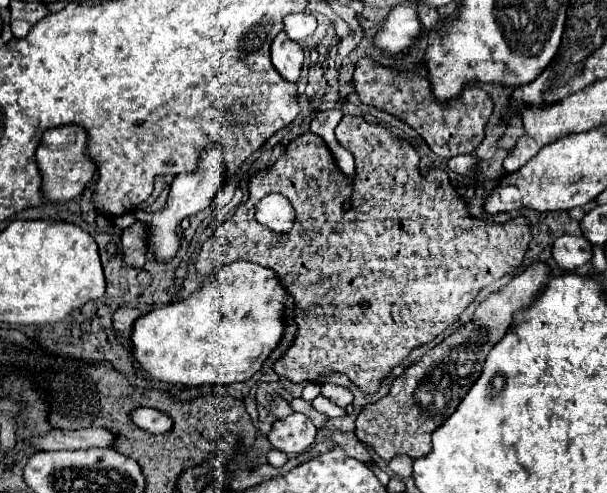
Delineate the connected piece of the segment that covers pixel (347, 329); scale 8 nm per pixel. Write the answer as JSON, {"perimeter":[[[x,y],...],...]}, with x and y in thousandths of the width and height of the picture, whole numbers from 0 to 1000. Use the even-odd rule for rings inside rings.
{"perimeter":[[[567,233],[563,245],[557,249],[554,258],[554,282],[563,298],[570,298],[583,323],[586,323],[586,355],[580,363],[570,363],[544,302],[537,298],[537,290],[530,286],[530,278],[517,274],[517,270],[504,270],[491,282],[484,282],[471,310],[455,327],[448,331],[438,347],[432,351],[422,351],[415,363],[412,363],[412,400],[405,412],[392,416],[386,440],[379,440],[376,448],[369,448],[356,469],[353,477],[333,497],[333,509],[326,517],[326,529],[323,529],[323,546],[333,554],[333,558],[343,558],[349,554],[356,542],[366,542],[366,538],[376,538],[382,529],[418,529],[425,538],[438,538],[442,546],[451,546],[458,558],[465,558],[465,574],[471,578],[474,594],[488,606],[488,655],[491,655],[491,675],[488,675],[488,688],[484,688],[484,700],[455,732],[451,740],[451,753],[461,761],[461,765],[471,765],[478,773],[517,773],[530,761],[544,761],[547,753],[554,757],[563,757],[563,761],[573,761],[577,773],[583,773],[600,797],[619,797],[623,785],[626,785],[626,773],[646,753],[646,744],[652,744],[656,736],[662,736],[672,716],[689,704],[689,700],[699,700],[705,692],[712,692],[718,680],[725,680],[728,671],[735,671],[738,663],[745,663],[758,635],[784,606],[787,590],[820,566],[827,566],[830,558],[843,554],[850,542],[857,542],[857,533],[863,529],[863,517],[867,517],[867,505],[870,505],[870,493],[876,485],[876,460],[873,460],[873,444],[870,440],[847,440],[834,452],[817,452],[817,448],[797,448],[797,444],[784,444],[774,436],[774,416],[764,400],[755,396],[751,379],[745,367],[738,367],[738,351],[735,347],[725,347],[722,351],[705,351],[705,355],[692,355],[689,347],[689,310],[685,302],[669,286],[669,282],[659,282],[652,274],[646,274],[636,258],[629,254],[613,254],[606,249],[600,237],[586,237],[586,233]],[[442,391],[465,391],[478,404],[478,412],[484,416],[484,428],[488,428],[488,448],[484,448],[484,460],[471,473],[455,473],[442,460],[435,460],[432,452],[422,448],[418,440],[418,424],[422,424],[422,412],[425,412],[425,396],[442,396]],[[570,404],[580,404],[580,424],[577,428],[567,428],[563,424],[563,412]]]}

